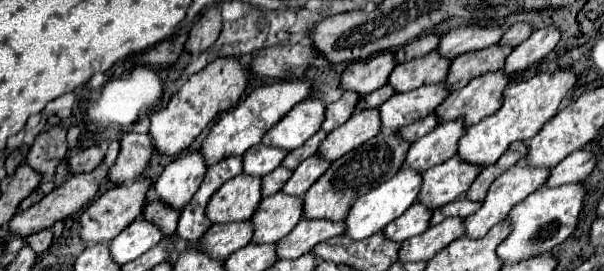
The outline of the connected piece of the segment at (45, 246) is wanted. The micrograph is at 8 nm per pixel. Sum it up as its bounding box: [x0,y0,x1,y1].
[26,229,52,255]

